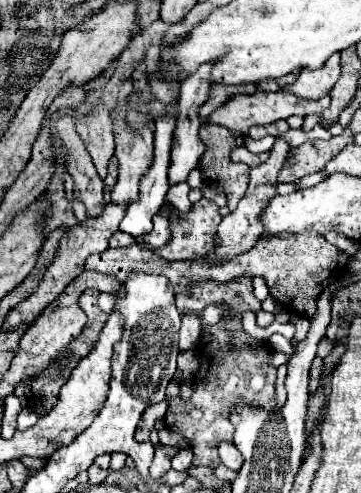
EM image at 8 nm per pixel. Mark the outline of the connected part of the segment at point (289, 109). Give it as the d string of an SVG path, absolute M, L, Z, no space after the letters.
M257 91L253 95L235 95L233 99L229 99L221 109L211 113L209 123L219 123L223 127L229 127L231 131L247 135L247 129L253 125L269 125L269 123L275 123L279 119L287 119L291 115L301 115L301 117L313 115L313 113L321 115L329 107L329 103L331 103L329 93L317 101L309 101L309 99L301 99L301 97L287 93L287 91L275 91L275 93Z

